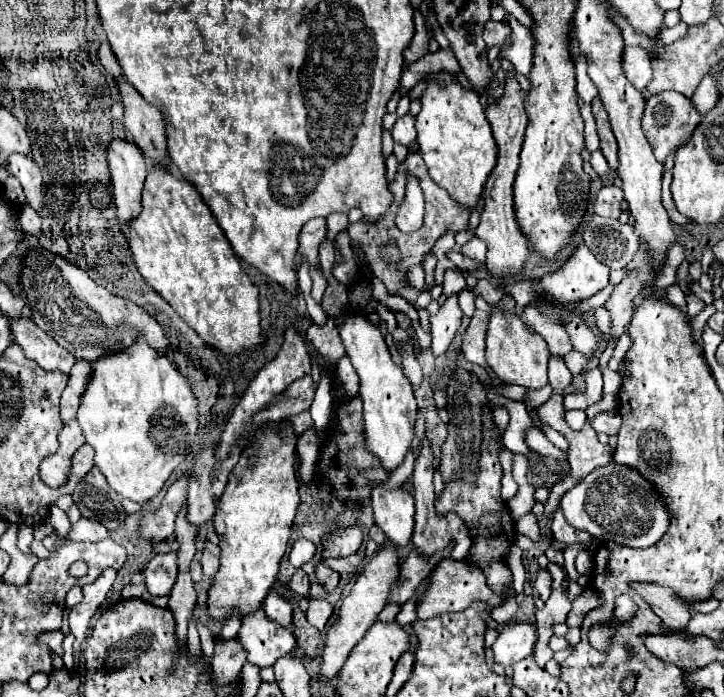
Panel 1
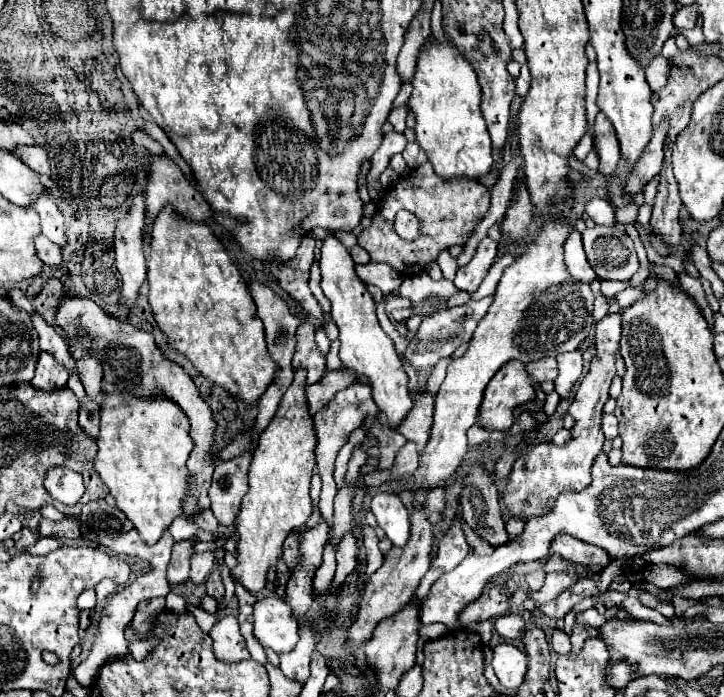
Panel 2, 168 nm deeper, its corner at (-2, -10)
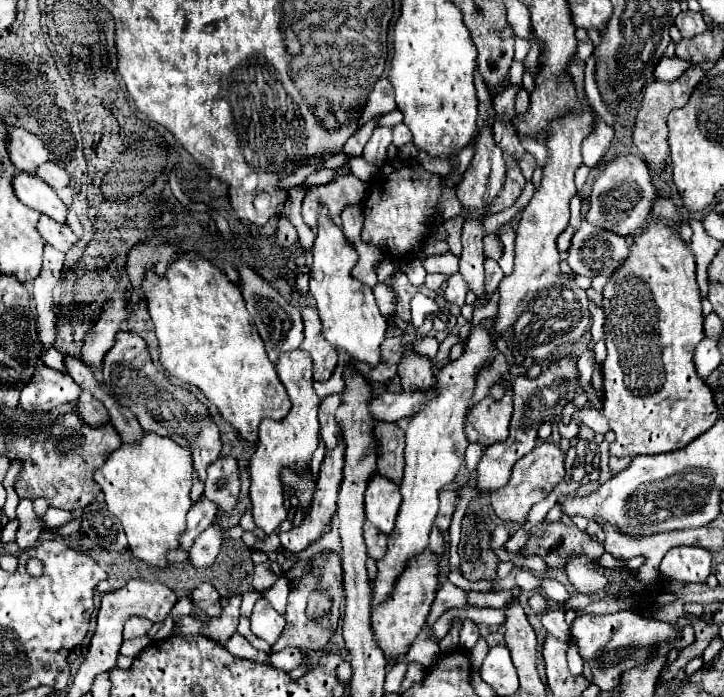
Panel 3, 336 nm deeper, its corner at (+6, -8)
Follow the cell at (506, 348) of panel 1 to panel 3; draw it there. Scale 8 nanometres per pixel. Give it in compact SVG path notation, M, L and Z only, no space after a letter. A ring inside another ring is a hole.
M505 396L499 404L485 398L477 404L465 420L465 434L469 442L483 444L485 448L503 442L509 436L509 420L513 412L513 396Z

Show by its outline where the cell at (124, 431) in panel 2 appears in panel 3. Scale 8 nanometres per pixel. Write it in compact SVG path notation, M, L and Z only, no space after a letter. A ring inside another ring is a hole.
M145 432L139 444L123 444L111 452L93 476L105 494L109 512L123 524L131 554L151 568L167 570L171 566L167 552L179 548L179 536L185 530L185 514L191 508L191 472L191 450L181 448L171 438Z

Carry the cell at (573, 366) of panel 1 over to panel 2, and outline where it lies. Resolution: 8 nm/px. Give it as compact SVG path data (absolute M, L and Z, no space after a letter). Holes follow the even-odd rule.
M545 358L539 362L527 364L527 372L541 384L543 380L553 382L557 378L557 360L555 358Z

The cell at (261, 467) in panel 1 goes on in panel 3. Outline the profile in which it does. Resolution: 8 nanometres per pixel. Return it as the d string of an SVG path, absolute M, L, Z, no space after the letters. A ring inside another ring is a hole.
M297 348L283 352L279 360L275 362L277 376L283 382L289 400L293 404L291 412L287 418L281 422L273 420L263 420L261 430L259 430L259 442L255 448L255 454L251 458L251 502L253 502L253 518L259 528L265 530L265 534L271 534L285 518L285 498L283 498L283 484L279 480L281 468L291 466L297 470L305 470L311 462L311 454L315 452L319 444L319 420L317 420L317 410L319 410L319 396L313 390L313 360L309 352Z

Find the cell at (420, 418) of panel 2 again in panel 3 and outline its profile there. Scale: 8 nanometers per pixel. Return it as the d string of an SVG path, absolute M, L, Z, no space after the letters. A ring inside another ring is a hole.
M405 348L399 362L399 378L405 392L415 388L431 388L433 386L433 366L431 360L419 356L413 348Z

